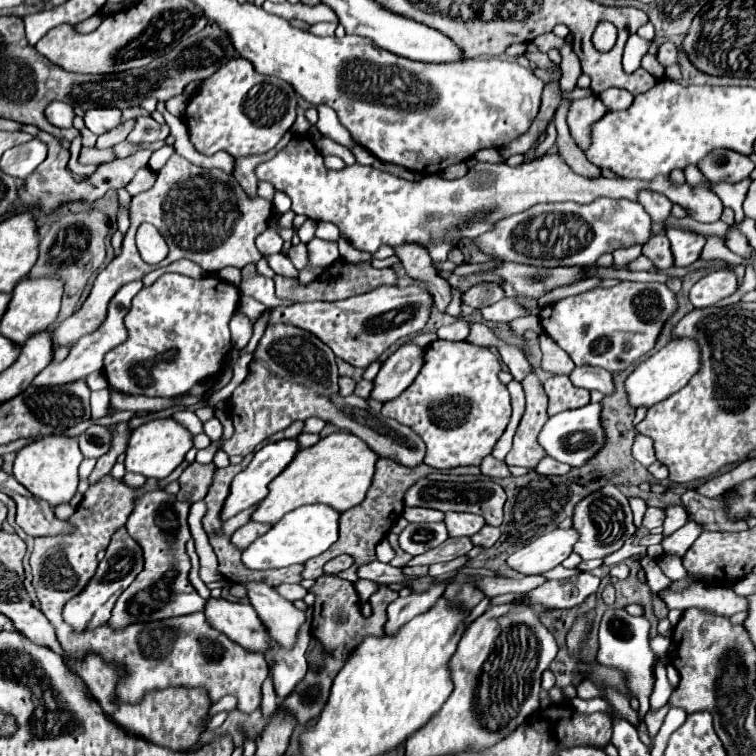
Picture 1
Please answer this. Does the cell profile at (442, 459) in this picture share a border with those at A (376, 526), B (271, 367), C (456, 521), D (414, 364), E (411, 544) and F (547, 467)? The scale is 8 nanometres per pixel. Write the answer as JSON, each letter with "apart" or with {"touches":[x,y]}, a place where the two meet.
{"A":{"touches":[430,466]},"B":{"touches":[410,429]},"C":"apart","D":{"touches":[413,379]},"E":"apart","F":"apart"}

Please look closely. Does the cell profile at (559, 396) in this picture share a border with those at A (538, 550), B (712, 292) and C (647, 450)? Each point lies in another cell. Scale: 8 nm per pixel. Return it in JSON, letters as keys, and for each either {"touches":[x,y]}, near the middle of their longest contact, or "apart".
{"A":"apart","B":"apart","C":"apart"}

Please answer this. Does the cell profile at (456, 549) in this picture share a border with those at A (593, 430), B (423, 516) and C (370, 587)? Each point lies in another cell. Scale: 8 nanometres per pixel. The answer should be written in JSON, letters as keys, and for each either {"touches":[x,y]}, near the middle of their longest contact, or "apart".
{"A":"apart","B":"apart","C":"apart"}

